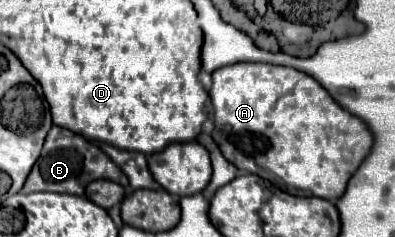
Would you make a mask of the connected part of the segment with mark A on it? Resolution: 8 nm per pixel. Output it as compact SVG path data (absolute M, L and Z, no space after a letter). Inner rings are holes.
M234 63L212 73L210 99L214 107L212 139L222 155L238 169L254 173L274 187L302 197L338 199L348 183L352 171L364 161L372 147L372 133L368 127L348 111L344 111L316 79L292 67L278 67L268 63Z

